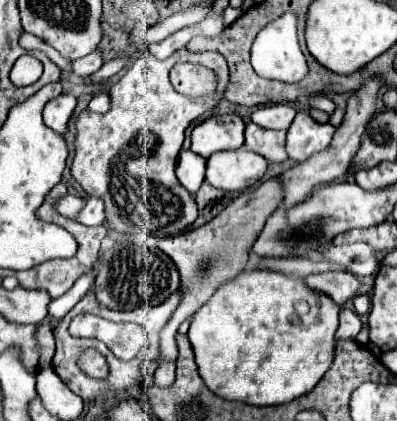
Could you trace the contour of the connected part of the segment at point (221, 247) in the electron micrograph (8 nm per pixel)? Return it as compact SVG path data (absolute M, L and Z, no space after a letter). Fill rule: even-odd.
M273 177L273 179L267 179L255 191L241 193L209 223L205 223L197 229L185 229L177 235L157 239L157 249L161 249L163 253L167 253L173 259L173 263L179 269L181 283L185 285L185 301L181 301L181 305L177 307L177 313L173 313L171 321L161 331L161 359L163 361L177 359L175 333L177 333L177 327L181 325L181 321L189 319L213 295L213 289L217 285L221 285L221 281L227 281L229 277L235 277L241 269L245 269L247 259L249 259L249 251L251 251L257 235L261 233L265 219L273 213L273 209L277 209L277 201L281 201L281 185ZM203 251L217 253L217 257L221 257L221 261L217 261L217 265L213 265L213 269L209 269L209 277L205 277L205 281L199 283L199 281L195 281L195 277L197 277L197 265L201 265L199 257Z

